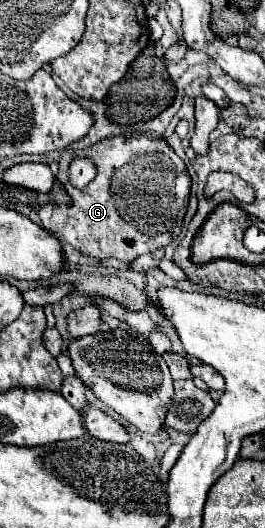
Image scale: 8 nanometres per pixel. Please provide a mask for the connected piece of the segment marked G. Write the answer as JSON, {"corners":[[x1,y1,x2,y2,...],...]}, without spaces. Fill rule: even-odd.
{"corners":[[153,132,119,134,85,148,81,154,95,160,97,176,83,190,71,186,61,152,57,182,69,192,73,204,45,204,39,208,41,224,53,230,61,242,97,260,117,258,131,264,137,256,165,248,179,236,189,204,191,178,183,160,163,138]]}

